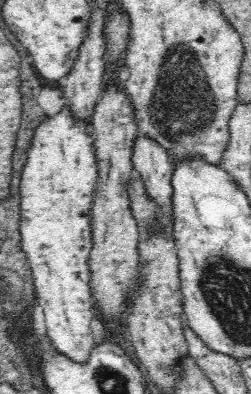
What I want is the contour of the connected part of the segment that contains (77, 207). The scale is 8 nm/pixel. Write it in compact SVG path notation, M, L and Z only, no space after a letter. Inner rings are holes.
M68 104L54 116L46 118L35 128L27 159L22 167L19 184L19 230L21 248L25 252L33 275L34 294L38 298L38 308L43 310L47 328L47 338L52 346L75 363L85 363L94 346L94 334L90 322L96 315L92 313L94 300L90 292L90 271L88 258L92 250L91 210L98 179L96 155L92 146L93 135L86 125L74 119Z

